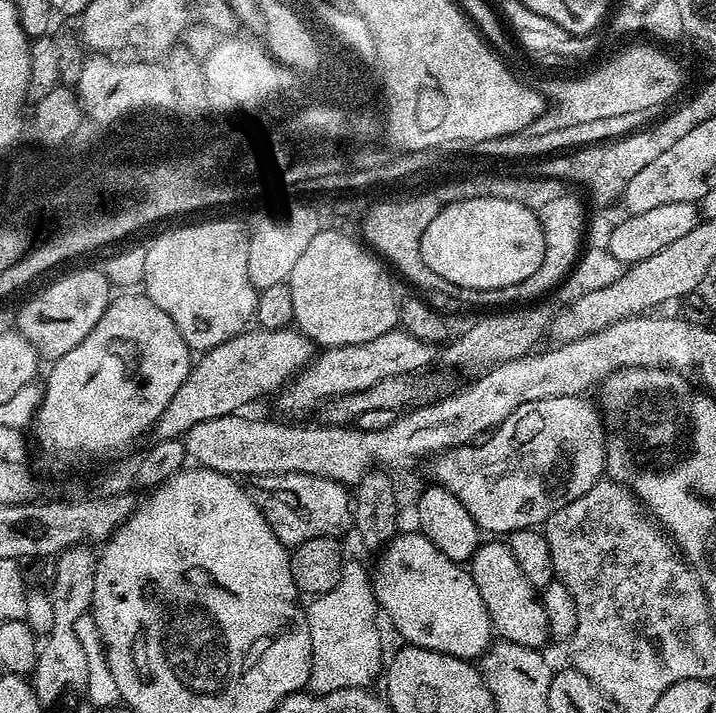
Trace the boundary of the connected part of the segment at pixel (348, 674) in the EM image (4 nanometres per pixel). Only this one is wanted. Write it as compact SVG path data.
M352 558L345 559L338 586L326 590L326 594L315 597L311 603L306 608L312 647L307 691L321 696L347 688L371 689L376 675L377 680L381 675L382 660L380 664L380 628L376 625L378 605L369 569L364 569Z

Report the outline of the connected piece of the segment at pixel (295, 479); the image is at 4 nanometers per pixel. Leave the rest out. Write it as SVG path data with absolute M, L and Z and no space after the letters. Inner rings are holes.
M287 472L269 476L253 476L250 480L252 503L262 510L270 530L286 546L310 542L319 536L339 537L352 524L352 502L345 485L314 474Z

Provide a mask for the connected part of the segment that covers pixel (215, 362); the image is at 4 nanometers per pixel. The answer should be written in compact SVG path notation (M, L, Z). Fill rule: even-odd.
M295 327L261 328L239 332L234 338L209 348L193 363L188 376L154 426L157 441L183 438L198 422L239 413L243 404L259 396L279 393L280 389L301 372L313 359L314 345Z

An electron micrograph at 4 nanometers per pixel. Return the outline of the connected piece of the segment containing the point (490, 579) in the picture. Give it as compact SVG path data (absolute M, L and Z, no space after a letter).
M500 538L489 540L492 541L489 544L488 541L481 543L476 553L473 554L470 561L470 571L474 578L474 586L478 586L478 594L482 594L482 602L492 619L495 635L501 640L518 642L518 646L543 649L544 643L549 643L550 637L548 635L548 623L546 622L546 610L540 601L538 589L530 586L530 582L526 582L522 570L518 570L518 566L514 562L514 554L510 554L507 543Z

